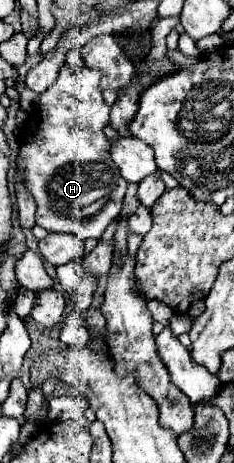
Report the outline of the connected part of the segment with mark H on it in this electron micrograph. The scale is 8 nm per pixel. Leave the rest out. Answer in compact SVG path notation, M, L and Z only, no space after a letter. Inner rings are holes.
M63 65L57 81L41 95L37 115L29 121L23 135L21 159L25 165L25 185L37 203L37 225L47 231L73 233L81 241L95 237L99 239L107 225L119 215L127 183L123 181L119 167L111 159L111 141L103 129L109 125L109 107L101 95L101 73L91 67Z

